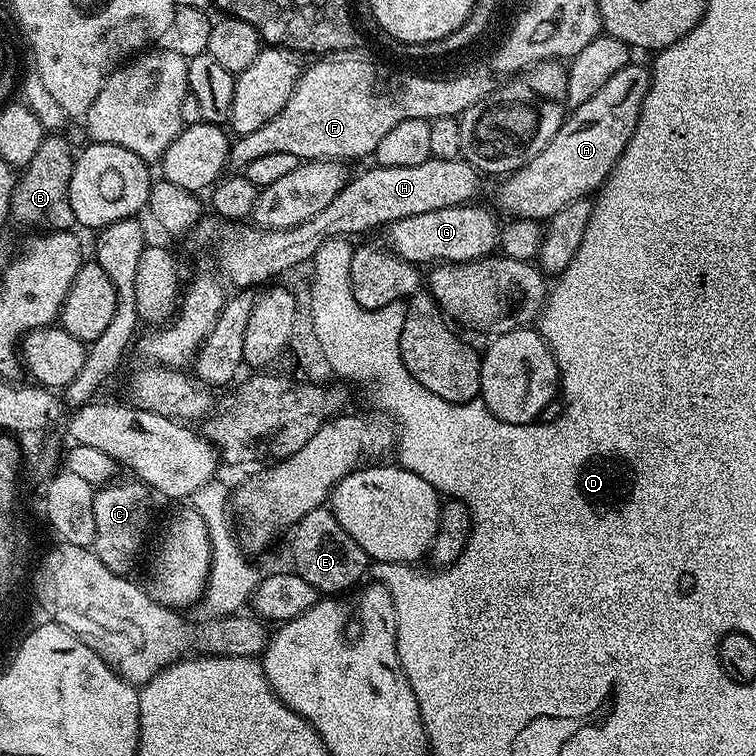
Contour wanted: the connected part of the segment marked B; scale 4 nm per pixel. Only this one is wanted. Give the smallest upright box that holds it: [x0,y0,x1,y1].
[11,134,76,231]

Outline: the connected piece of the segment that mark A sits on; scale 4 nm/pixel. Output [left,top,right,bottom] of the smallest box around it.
[500,62,652,220]

